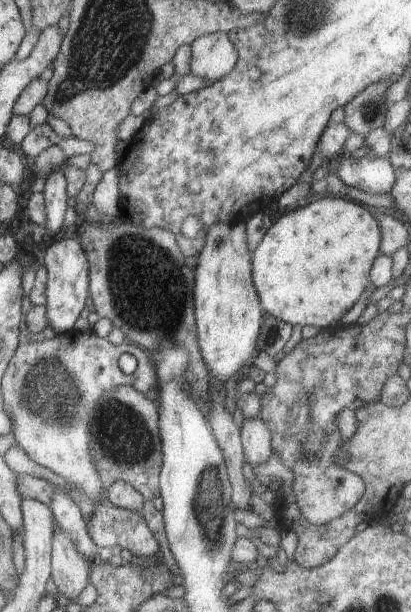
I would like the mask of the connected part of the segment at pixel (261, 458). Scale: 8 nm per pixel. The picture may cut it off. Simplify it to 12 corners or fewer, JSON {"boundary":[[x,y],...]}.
{"boundary":[[245,417],[240,436],[246,462],[269,461],[272,435],[258,417]]}

